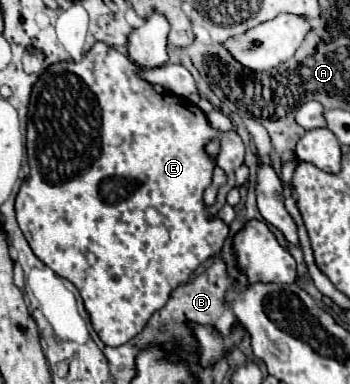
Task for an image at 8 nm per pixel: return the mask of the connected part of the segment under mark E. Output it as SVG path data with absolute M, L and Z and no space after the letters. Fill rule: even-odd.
M96 42L92 46L92 50L82 58L82 62L68 60L68 62L54 64L38 78L38 82L36 82L36 86L32 90L30 112L28 112L28 142L26 142L26 146L28 146L30 174L22 182L20 192L16 196L18 226L24 232L30 248L34 250L34 254L48 268L52 268L58 276L70 280L78 288L78 292L80 292L80 296L84 300L84 306L86 306L86 310L90 314L94 330L98 332L98 336L108 346L122 346L128 340L132 340L136 334L140 334L144 324L148 322L148 318L168 302L170 292L178 284L188 282L192 278L192 274L196 272L196 268L204 260L208 260L210 256L214 256L214 254L218 254L222 250L222 244L228 238L230 228L222 220L208 220L208 216L218 214L220 208L226 204L226 194L236 186L234 172L244 162L244 142L236 134L236 130L220 132L220 130L212 128L208 118L204 116L204 112L200 108L196 108L196 104L192 104L188 98L182 98L182 96L154 92L150 82L136 76L136 70L138 70L138 66L134 62L130 62L128 56L120 54L112 46L106 46L104 42ZM210 138L220 138L220 156L218 156L216 162L212 162L208 158L208 154L204 152L204 144ZM214 166L224 168L224 172L228 174L228 182L218 190L216 202L212 206L206 206L204 204L204 190L212 184Z

